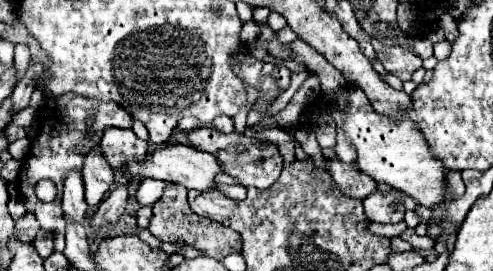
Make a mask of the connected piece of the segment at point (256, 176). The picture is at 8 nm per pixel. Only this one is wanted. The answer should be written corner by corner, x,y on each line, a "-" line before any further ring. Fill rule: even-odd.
202,127
202,129
194,129
188,133
188,139
190,139
190,145
200,149
200,151
208,151
212,153
222,171
228,173
232,179
236,179
240,185
244,187
258,187
258,189
266,189
270,187
282,173
284,165
282,165
282,155
278,153
276,145
268,143
268,141
260,141
256,137
250,137
246,133
220,133
216,129
210,129
210,127

